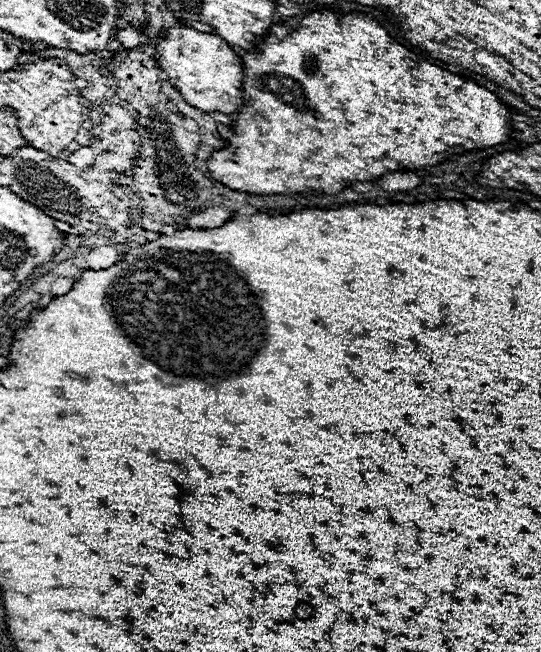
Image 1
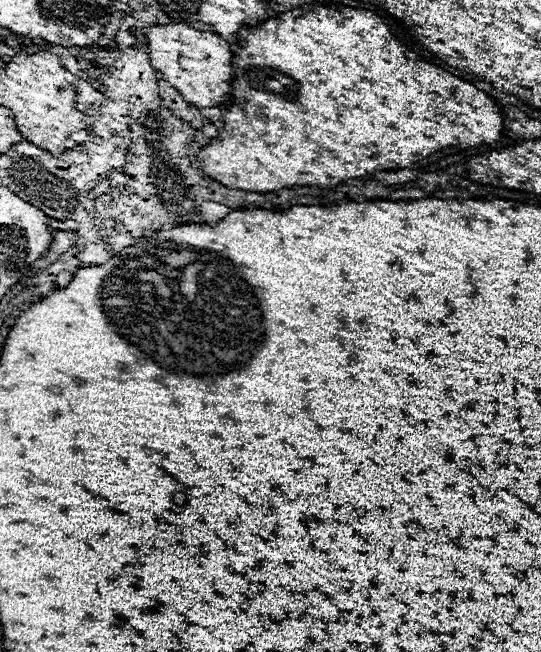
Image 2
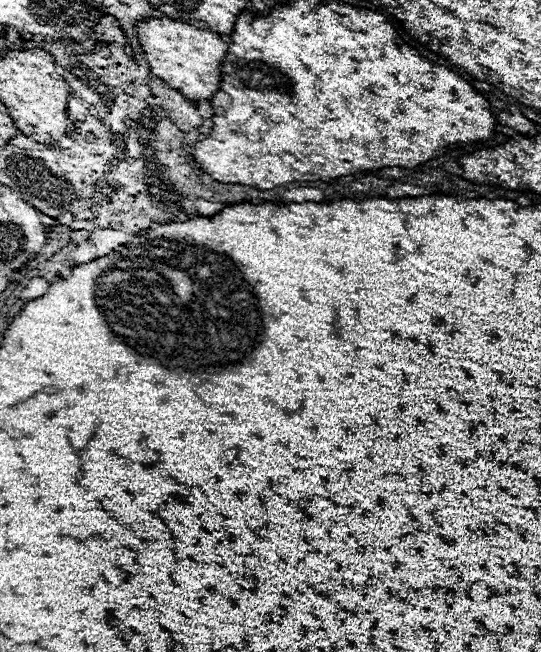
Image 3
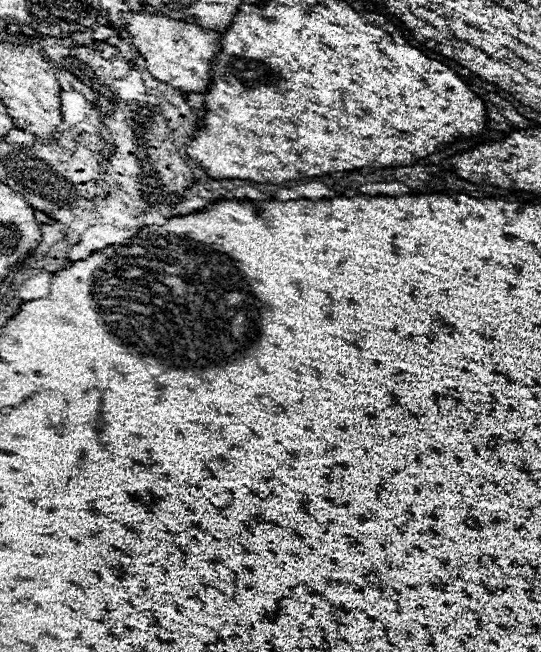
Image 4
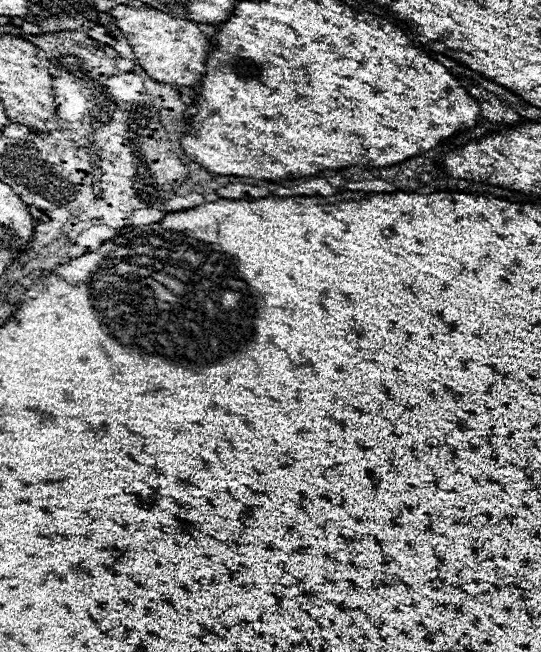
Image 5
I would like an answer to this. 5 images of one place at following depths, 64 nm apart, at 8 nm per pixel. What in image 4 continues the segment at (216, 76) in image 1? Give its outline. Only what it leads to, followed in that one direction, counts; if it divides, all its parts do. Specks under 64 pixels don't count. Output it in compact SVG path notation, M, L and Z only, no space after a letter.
M124 12L122 24L128 30L138 54L146 62L146 70L160 82L166 82L182 92L206 92L210 80L210 62L222 50L220 34L204 30L196 24L172 20L164 14Z

